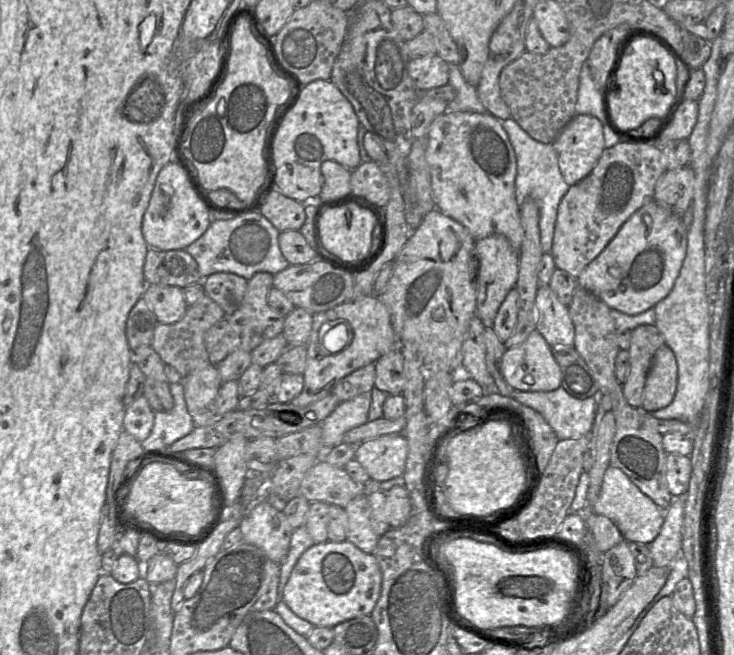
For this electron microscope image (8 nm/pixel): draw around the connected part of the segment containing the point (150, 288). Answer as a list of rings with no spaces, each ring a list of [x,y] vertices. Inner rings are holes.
[[[147,284],[142,297],[150,305],[159,323],[179,321],[188,308],[183,288],[177,286]]]

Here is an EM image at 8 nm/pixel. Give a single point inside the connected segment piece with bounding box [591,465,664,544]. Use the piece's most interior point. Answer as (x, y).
(639, 519)

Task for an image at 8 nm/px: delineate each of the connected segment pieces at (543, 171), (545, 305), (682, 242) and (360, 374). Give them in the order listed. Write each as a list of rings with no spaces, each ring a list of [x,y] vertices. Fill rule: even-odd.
[[[513,118],[505,119],[501,121],[501,124],[516,156],[515,194],[517,203],[520,206],[526,198],[532,198],[536,201],[540,211],[541,247],[544,253],[551,253],[558,207],[570,186],[563,178],[558,165],[557,153],[551,143],[536,141]]]
[[[549,285],[538,288],[535,306],[536,330],[550,347],[574,346],[575,328],[568,307],[561,303]]]
[[[654,199],[647,200],[624,222],[604,250],[583,269],[576,278],[577,285],[592,292],[611,309],[625,314],[636,315],[653,308],[672,290],[687,253],[687,230],[681,216]]]
[[[375,363],[368,364],[340,380],[332,389],[332,395],[341,403],[369,392],[375,387],[375,376]]]

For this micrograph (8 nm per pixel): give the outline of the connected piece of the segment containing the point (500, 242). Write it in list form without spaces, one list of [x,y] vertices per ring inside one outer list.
[[[493,234],[475,241],[477,258],[476,316],[485,327],[493,327],[497,312],[518,279],[519,251],[501,234]]]

